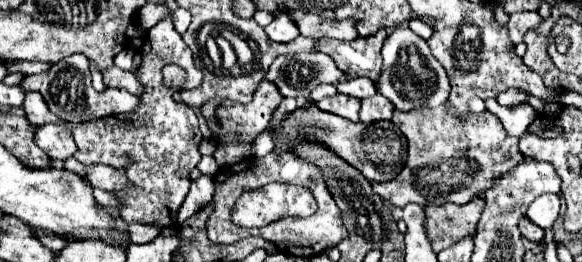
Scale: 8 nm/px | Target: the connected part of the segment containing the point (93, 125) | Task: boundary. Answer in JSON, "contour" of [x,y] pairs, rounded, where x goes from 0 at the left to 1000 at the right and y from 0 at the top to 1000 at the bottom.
{"contour":[[[296,61],[278,69],[254,115],[244,191],[230,214],[227,282],[247,328],[241,397],[227,427],[134,473],[124,496],[134,557],[127,603],[134,603],[134,618],[155,634],[186,626],[192,641],[216,641],[223,710],[196,733],[206,771],[206,832],[220,855],[234,847],[268,863],[271,878],[306,863],[302,817],[326,718],[326,649],[344,618],[340,557],[347,534],[333,420],[299,374],[299,359],[313,336],[285,336],[285,321],[278,321],[278,260],[285,244],[306,244],[320,267],[320,336],[337,336],[347,313],[347,275],[333,252],[326,183],[299,115]]]}

